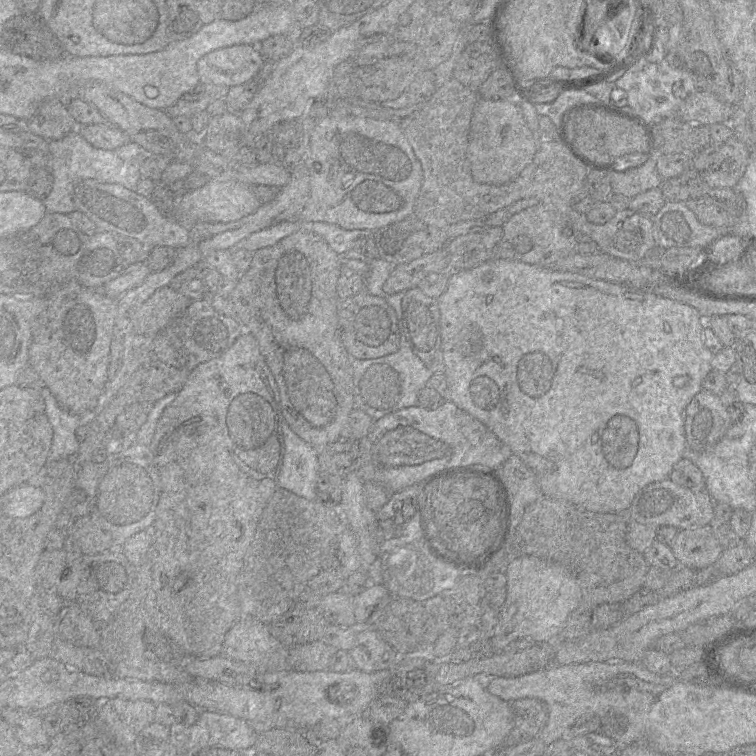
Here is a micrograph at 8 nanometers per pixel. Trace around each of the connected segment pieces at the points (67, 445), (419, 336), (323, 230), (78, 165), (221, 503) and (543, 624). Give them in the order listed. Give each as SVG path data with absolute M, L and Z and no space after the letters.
M50 390L40 391L45 404L45 414L53 430L48 461L56 461L74 455L79 449L75 431L80 426L80 414L73 414L63 409Z
M415 287L405 292L401 306L402 321L400 328L412 351L433 374L444 373L438 300L428 297L419 287Z
M312 222L302 225L303 228L308 228L321 236L338 255L342 255L353 249L355 241L358 238L373 238L374 232L367 229L346 230L335 224L326 222Z
M77 129L60 140L49 141L48 147L50 153L49 170L53 176L53 187L42 202L49 214L68 215L76 211L72 193L75 184L81 180L93 179L101 183L119 184L135 192L137 183L141 179L139 168L146 154L129 160L122 160L114 151L93 147Z
M243 332L222 355L201 363L190 371L186 382L178 391L176 399L164 409L157 422L154 436L148 446L153 455L155 472L160 478L160 497L156 506L155 520L151 527L155 563L152 572L152 585L145 600L145 608L154 623L186 654L198 658L212 658L221 655L226 633L240 619L238 578L262 513L278 488L278 475L283 461L283 436L281 433L283 420L279 390L274 376L261 354L256 338L249 332Z
M522 555L514 558L505 568L507 596L500 608L500 624L490 638L494 652L511 648L511 643L519 637L530 637L535 643L555 641L565 627L570 614L582 603L582 593L578 580L569 568L536 556Z

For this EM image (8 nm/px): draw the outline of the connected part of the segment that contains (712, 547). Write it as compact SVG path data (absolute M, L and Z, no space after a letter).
M714 523L678 530L670 547L679 566L694 570L715 564L723 551L715 536Z

